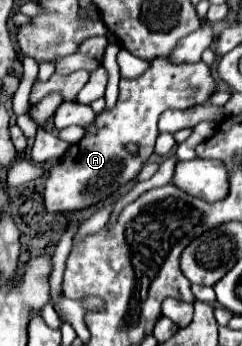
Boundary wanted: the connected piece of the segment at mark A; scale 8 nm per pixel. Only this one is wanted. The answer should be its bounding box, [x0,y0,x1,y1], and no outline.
[46,57,216,213]

